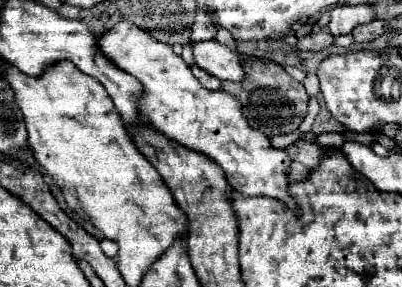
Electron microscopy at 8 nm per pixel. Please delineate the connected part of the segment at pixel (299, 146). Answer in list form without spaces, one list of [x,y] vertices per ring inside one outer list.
[[[301,140],[301,142],[293,144],[293,146],[287,146],[285,150],[293,158],[293,162],[301,162],[309,170],[313,170],[313,168],[319,166],[317,164],[321,160],[319,154],[323,152],[323,148],[319,144],[311,144],[311,142],[305,142],[305,140]]]

